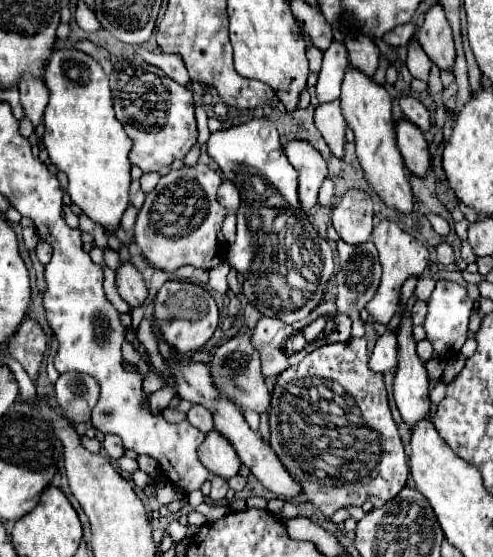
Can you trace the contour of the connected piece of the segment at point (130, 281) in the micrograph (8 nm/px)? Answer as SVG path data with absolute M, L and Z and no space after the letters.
M121 263L115 271L115 283L121 299L131 307L141 305L147 299L147 287L141 273L133 267L133 263Z

